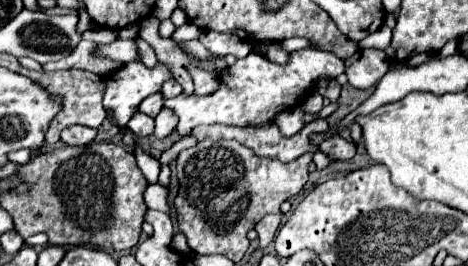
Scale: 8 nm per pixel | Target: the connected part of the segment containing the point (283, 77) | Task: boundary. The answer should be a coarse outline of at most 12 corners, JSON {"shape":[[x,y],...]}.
{"shape":[[319,49],[237,59],[212,94],[165,99],[177,131],[259,127],[345,71]]}

